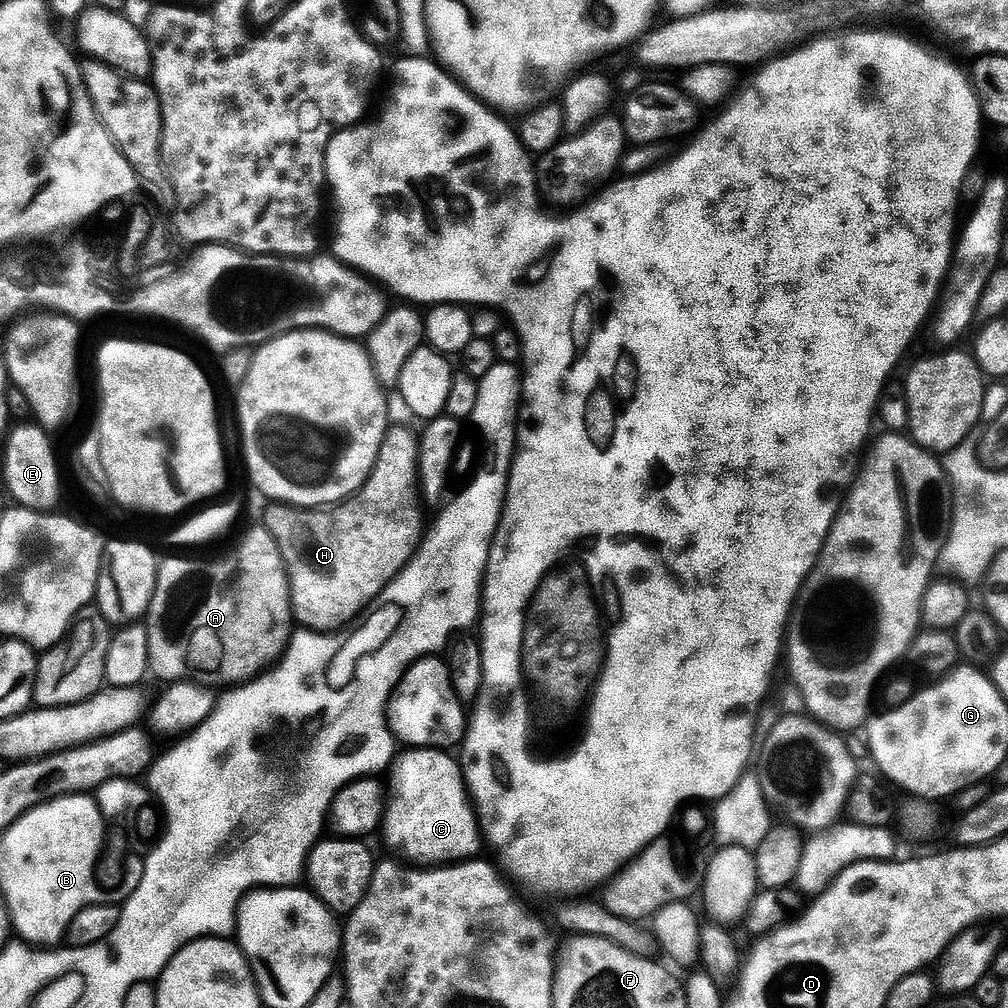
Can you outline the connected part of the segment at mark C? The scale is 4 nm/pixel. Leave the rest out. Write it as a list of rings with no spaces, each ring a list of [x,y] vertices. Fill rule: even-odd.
[[[408,748],[401,751],[396,759],[392,761],[390,774],[392,774],[392,788],[390,784],[390,803],[387,805],[384,813],[384,822],[382,825],[382,837],[393,848],[397,857],[403,858],[405,861],[411,862],[416,866],[447,866],[457,862],[467,862],[473,858],[479,857],[480,844],[482,848],[482,829],[478,819],[478,813],[470,799],[468,785],[464,783],[464,769],[461,761],[452,757],[451,751],[443,748]]]

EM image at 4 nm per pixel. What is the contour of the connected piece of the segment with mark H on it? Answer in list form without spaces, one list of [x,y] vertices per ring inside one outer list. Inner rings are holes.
[[[389,427],[378,448],[380,453],[374,456],[372,472],[370,468],[360,491],[343,504],[317,510],[273,503],[262,520],[263,527],[274,534],[284,559],[295,623],[305,629],[336,634],[351,620],[359,621],[365,609],[377,603],[392,580],[412,561],[422,543],[426,524],[424,528],[420,517],[417,433]]]

